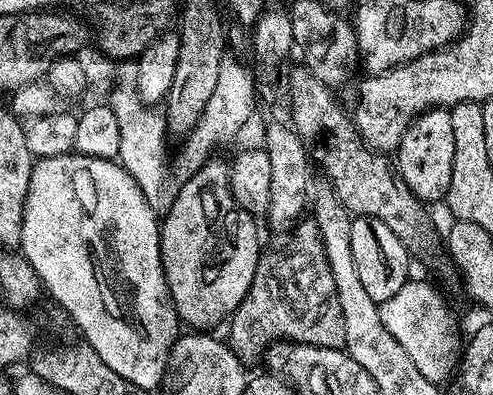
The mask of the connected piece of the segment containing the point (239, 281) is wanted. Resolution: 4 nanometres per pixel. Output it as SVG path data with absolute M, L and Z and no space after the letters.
M191 176L184 181L172 197L159 224L161 233L161 265L165 280L169 283L169 296L177 309L178 317L189 324L217 324L224 316L233 316L237 307L245 303L245 295L255 278L257 269L257 228L254 217L247 212L233 212L237 199L233 196L217 196L213 184L209 188L197 188L197 180Z

